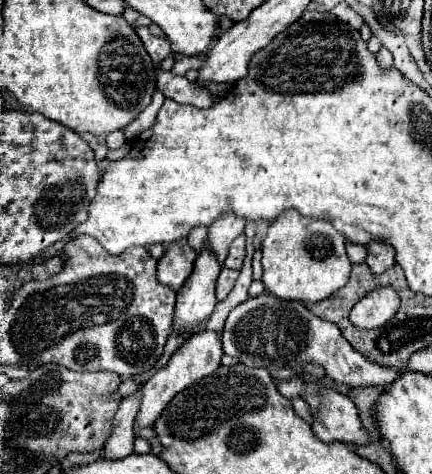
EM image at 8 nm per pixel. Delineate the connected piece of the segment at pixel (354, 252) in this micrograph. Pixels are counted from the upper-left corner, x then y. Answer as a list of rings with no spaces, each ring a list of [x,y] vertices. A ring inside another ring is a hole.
[[[347,241],[347,255],[353,263],[361,263],[365,261],[365,255],[367,255],[367,247],[361,245],[361,243],[351,243]]]

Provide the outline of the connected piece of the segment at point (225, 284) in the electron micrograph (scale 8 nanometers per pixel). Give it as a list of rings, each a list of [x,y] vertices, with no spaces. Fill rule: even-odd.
[[[227,267],[221,269],[219,279],[217,279],[217,299],[225,299],[227,297],[227,293],[233,287],[237,275],[239,275],[239,271],[235,271],[235,269],[227,269]]]

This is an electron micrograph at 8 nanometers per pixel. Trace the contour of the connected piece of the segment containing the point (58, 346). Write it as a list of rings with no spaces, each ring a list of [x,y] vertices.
[[[85,235],[79,237],[77,241],[71,241],[65,245],[65,267],[61,273],[45,279],[45,281],[29,281],[25,283],[19,291],[15,291],[11,307],[5,315],[5,323],[1,329],[1,343],[5,343],[5,361],[11,365],[29,365],[29,367],[37,367],[37,365],[45,365],[45,363],[57,363],[63,365],[67,369],[73,371],[113,371],[117,375],[139,375],[149,371],[155,361],[161,357],[165,341],[169,337],[171,331],[171,323],[173,323],[173,309],[175,309],[175,291],[167,289],[165,285],[159,285],[157,275],[155,275],[155,265],[157,259],[153,259],[145,247],[135,247],[135,249],[127,249],[127,253],[121,253],[119,257],[111,257],[99,243],[95,243],[93,237]]]

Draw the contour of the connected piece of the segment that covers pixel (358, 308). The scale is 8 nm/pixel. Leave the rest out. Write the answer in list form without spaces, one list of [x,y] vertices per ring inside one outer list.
[[[381,285],[375,287],[367,297],[355,303],[351,309],[351,323],[363,329],[375,329],[385,325],[387,319],[391,319],[399,309],[399,295],[395,289]]]

